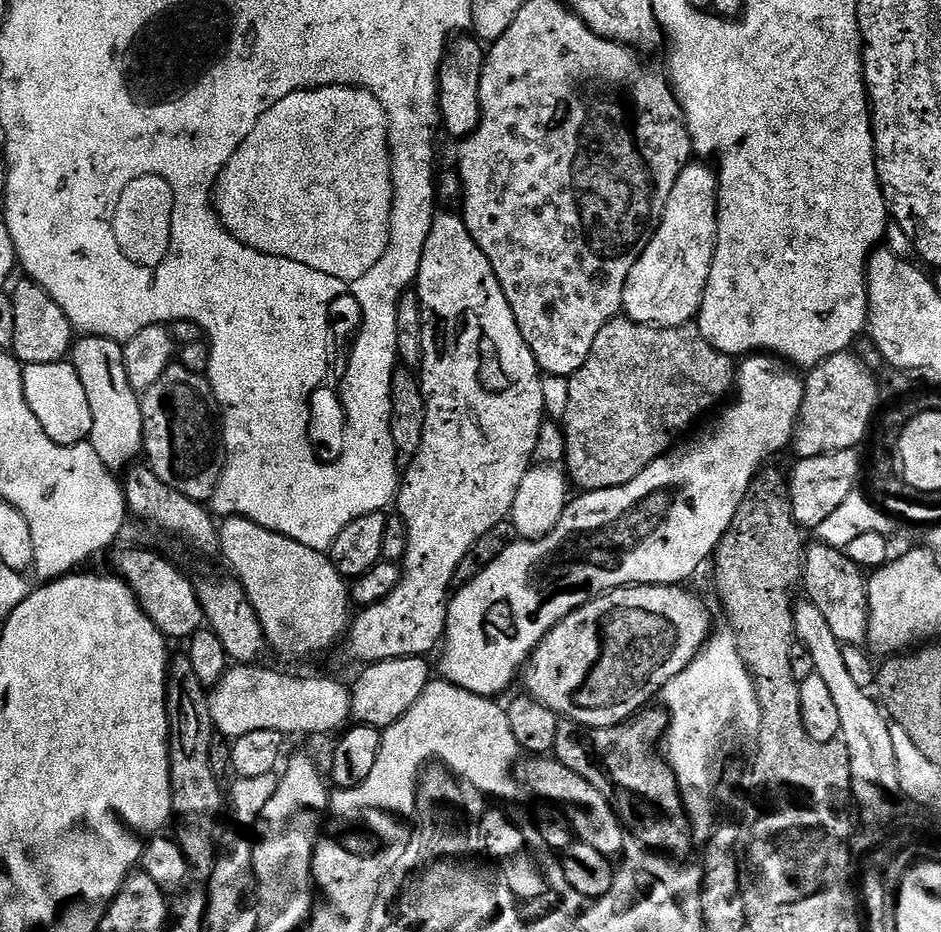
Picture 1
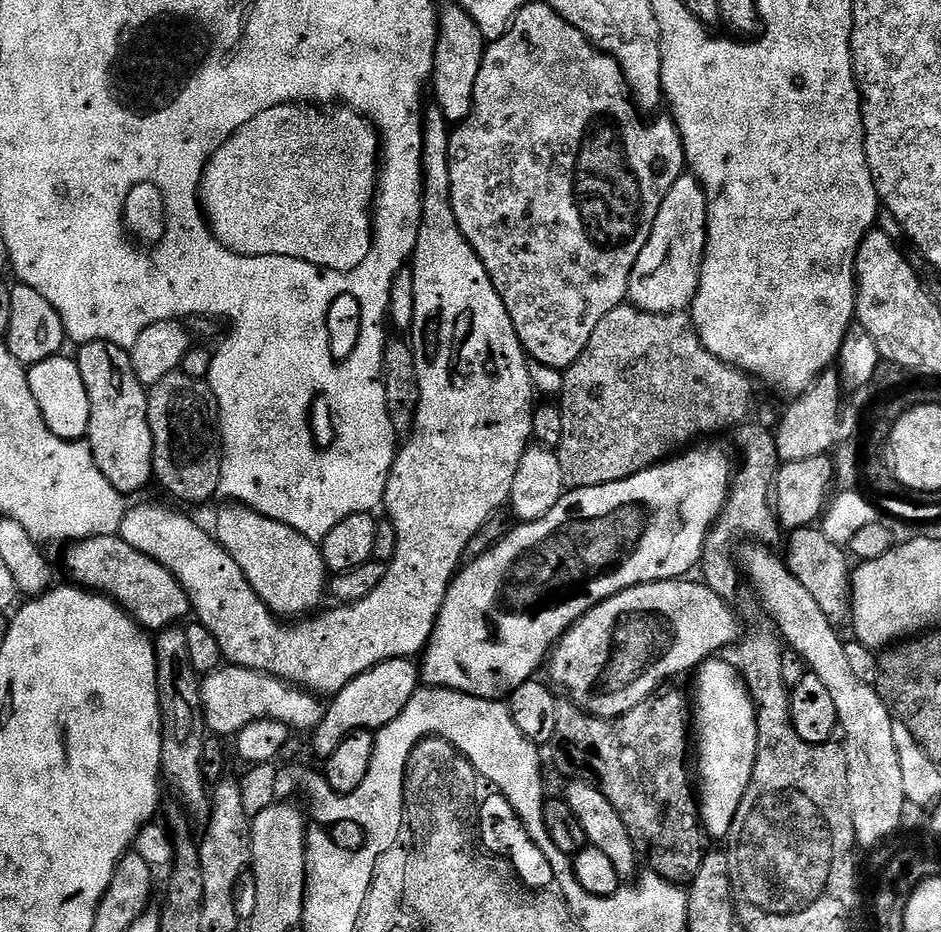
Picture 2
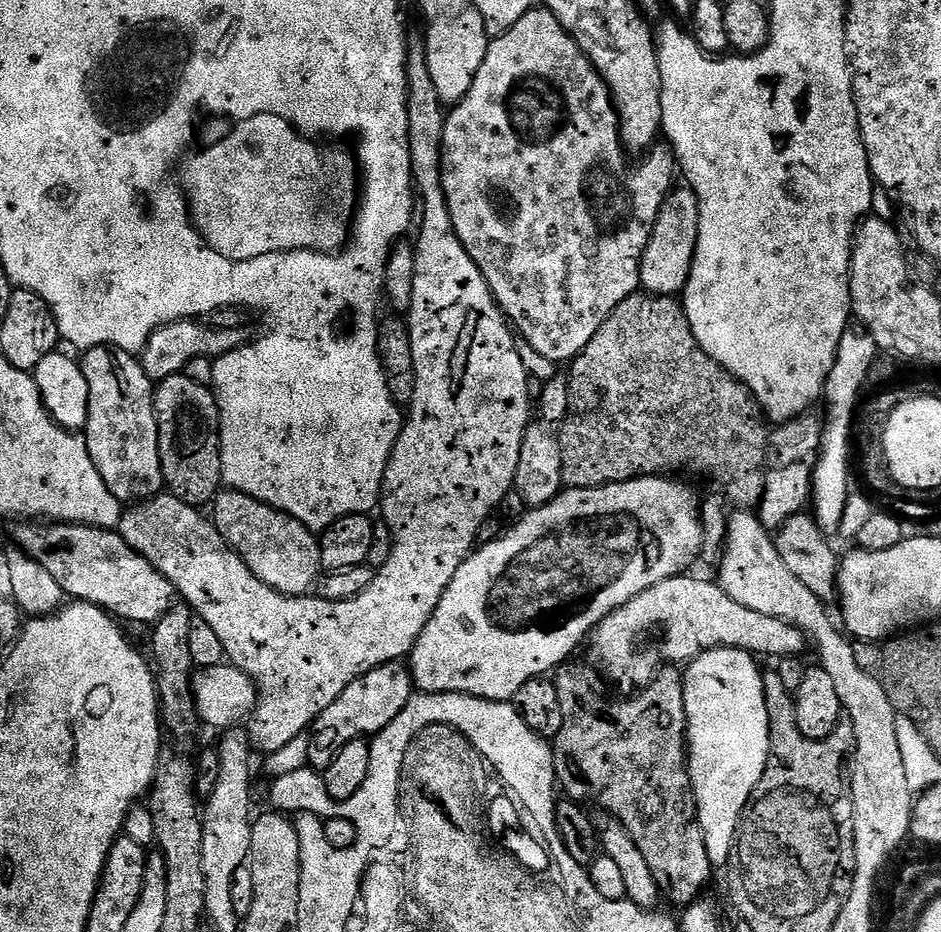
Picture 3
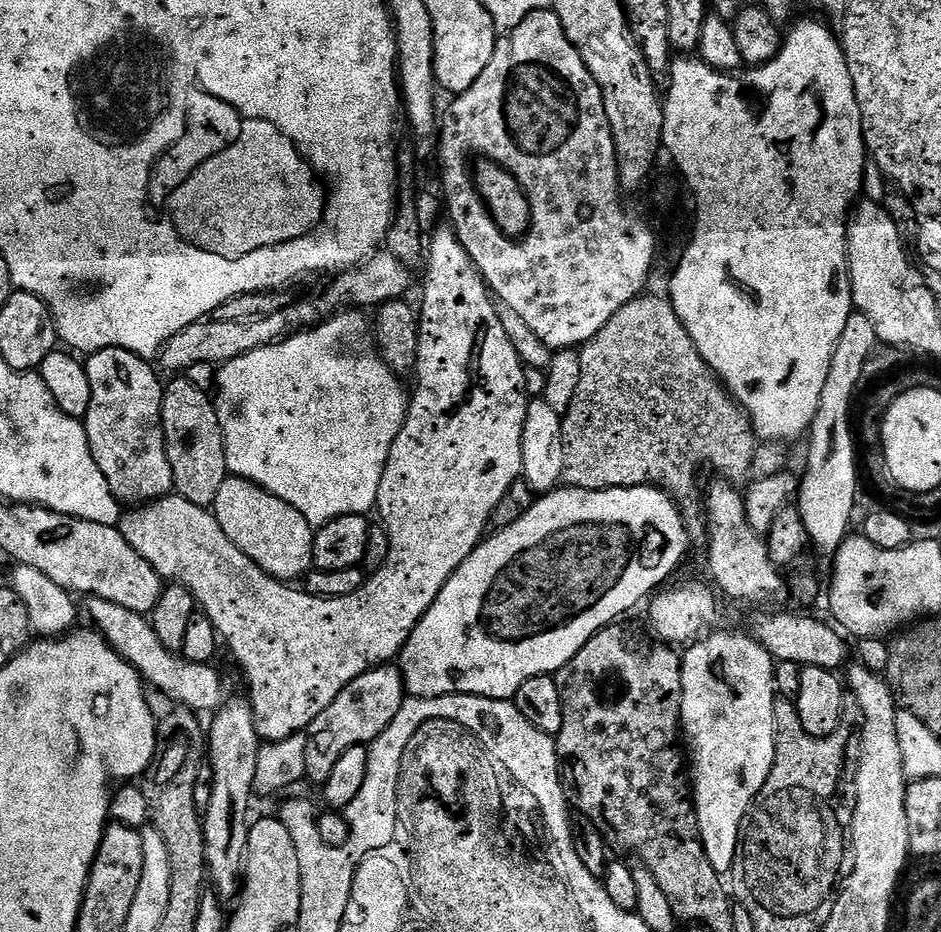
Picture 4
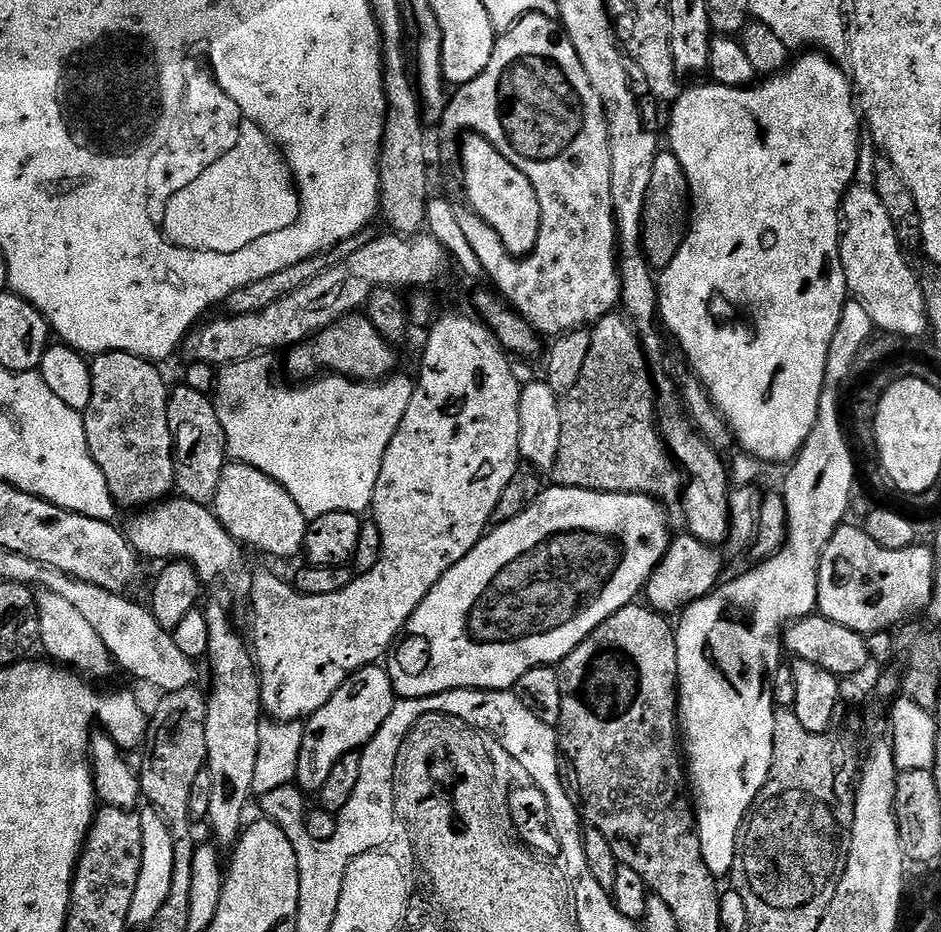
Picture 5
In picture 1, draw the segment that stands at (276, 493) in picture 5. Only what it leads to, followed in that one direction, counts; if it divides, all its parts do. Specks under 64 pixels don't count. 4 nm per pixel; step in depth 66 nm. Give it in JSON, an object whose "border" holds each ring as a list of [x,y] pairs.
{"border":[[[229,516],[219,525],[220,529],[220,550],[219,555],[224,556],[224,560],[229,564],[231,575],[240,581],[241,588],[244,589],[245,597],[249,606],[258,614],[258,622],[264,631],[264,638],[269,649],[272,648],[280,656],[285,656],[288,660],[304,660],[307,656],[316,656],[319,652],[324,652],[327,648],[332,648],[336,644],[336,639],[343,637],[350,627],[350,588],[345,577],[341,576],[338,569],[332,565],[331,559],[325,553],[318,550],[310,550],[310,546],[302,546],[302,542],[294,542],[294,538],[286,538],[274,530],[266,530],[254,522],[250,522],[241,516]]]}

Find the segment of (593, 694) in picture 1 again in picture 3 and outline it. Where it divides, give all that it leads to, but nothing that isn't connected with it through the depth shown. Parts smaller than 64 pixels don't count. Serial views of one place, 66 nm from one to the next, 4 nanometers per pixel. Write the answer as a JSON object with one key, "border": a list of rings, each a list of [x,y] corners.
{"border":[[[681,574],[650,586],[650,590],[630,598],[626,606],[615,608],[597,628],[592,629],[587,659],[601,677],[609,676],[624,691],[621,693],[632,694],[645,688],[660,669],[687,665],[695,656],[711,648],[741,648],[743,652],[753,653],[760,658],[803,657],[804,644],[806,648],[804,632],[782,622],[782,618],[758,614],[758,610],[746,610],[746,606],[738,606],[730,594],[722,591],[719,583],[712,581],[711,584],[708,580],[695,580],[692,574]]]}

